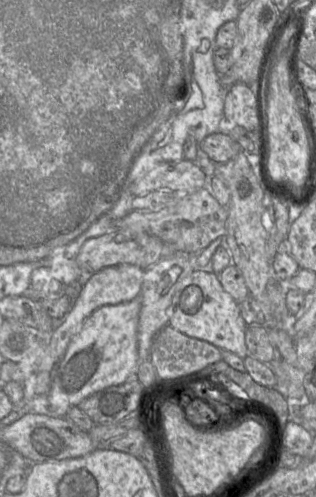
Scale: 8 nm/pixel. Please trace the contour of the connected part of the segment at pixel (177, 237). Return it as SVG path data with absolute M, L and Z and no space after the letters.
M206 188L167 204L158 211L131 211L117 220L113 229L142 231L160 238L175 249L176 253L195 255L215 239L226 235L227 206L222 206Z

